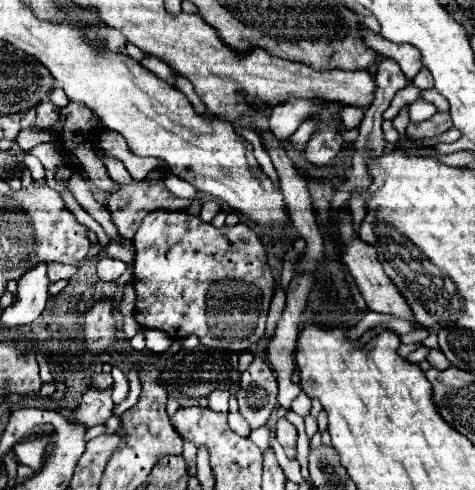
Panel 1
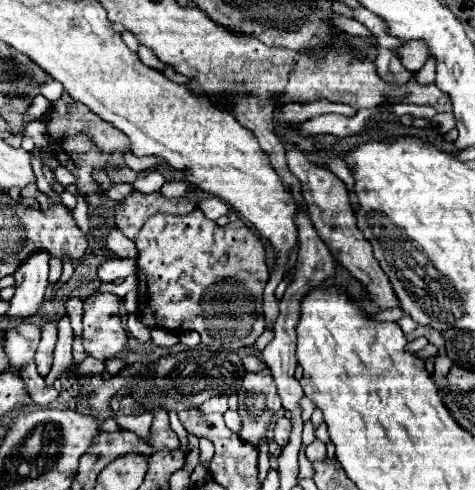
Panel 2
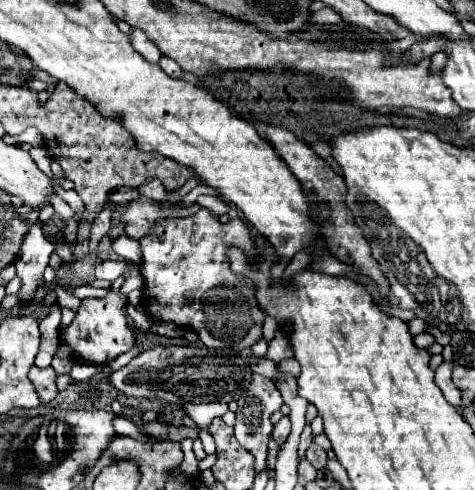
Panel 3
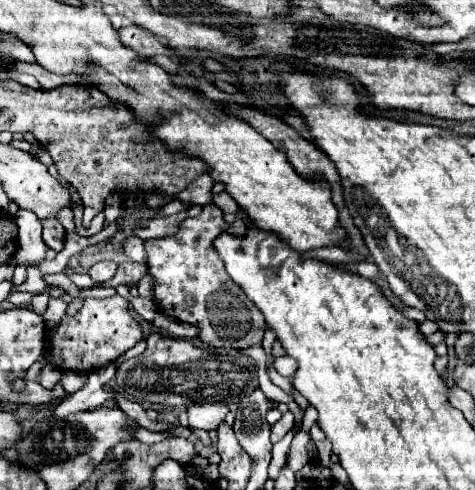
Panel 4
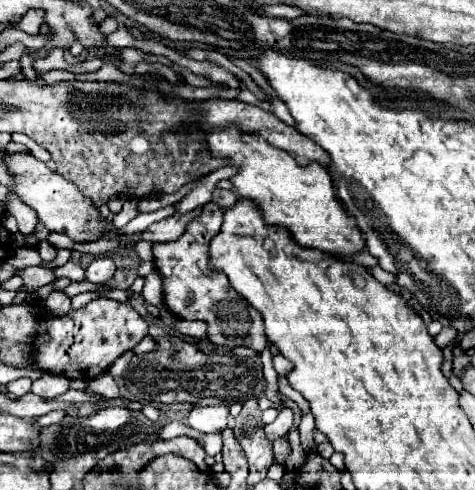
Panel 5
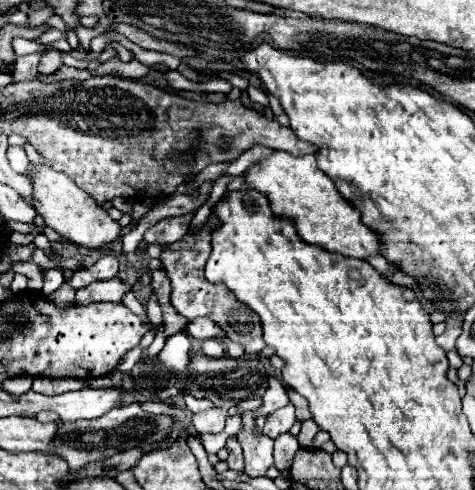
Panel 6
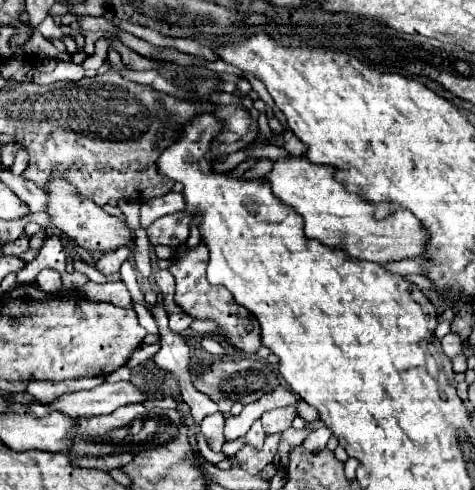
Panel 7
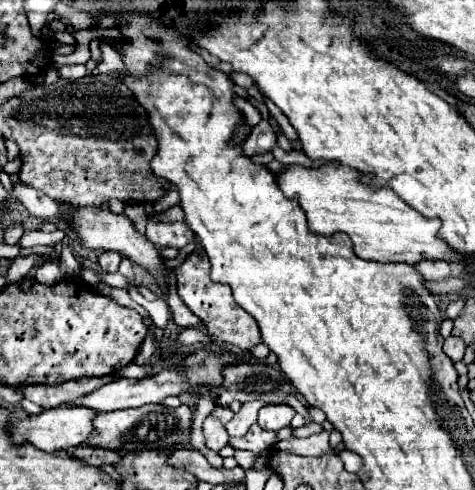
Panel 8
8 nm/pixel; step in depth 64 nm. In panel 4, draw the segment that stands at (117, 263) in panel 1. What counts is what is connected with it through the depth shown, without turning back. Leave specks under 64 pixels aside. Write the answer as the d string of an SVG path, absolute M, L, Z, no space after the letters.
M96 262L94 266L88 268L88 274L94 282L106 282L114 276L116 272L116 262Z

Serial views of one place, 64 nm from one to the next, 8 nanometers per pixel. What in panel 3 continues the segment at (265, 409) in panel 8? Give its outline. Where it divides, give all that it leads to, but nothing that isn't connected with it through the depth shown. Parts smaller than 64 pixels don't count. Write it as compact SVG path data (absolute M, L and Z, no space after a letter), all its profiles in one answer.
M282 416L282 420L278 424L274 424L274 432L272 432L272 438L278 442L278 444L284 444L286 438L290 434L290 416Z

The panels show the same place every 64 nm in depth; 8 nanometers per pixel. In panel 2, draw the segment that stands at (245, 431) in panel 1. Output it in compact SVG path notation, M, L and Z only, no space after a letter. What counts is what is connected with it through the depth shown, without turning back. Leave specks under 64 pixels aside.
M227 410L223 414L224 421L228 428L230 428L233 432L240 432L240 428L242 426L242 419L237 411Z

